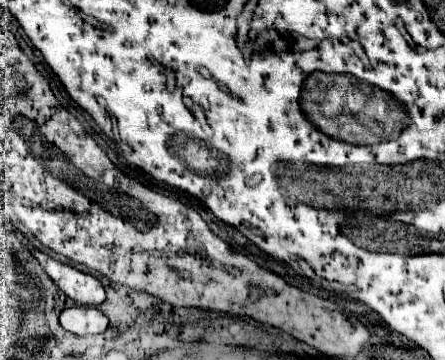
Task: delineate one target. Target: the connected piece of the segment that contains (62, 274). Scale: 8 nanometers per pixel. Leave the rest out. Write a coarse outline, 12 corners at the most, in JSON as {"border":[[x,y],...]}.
{"border":[[33,249],[55,285],[79,305],[101,305],[105,289],[79,269]]}

